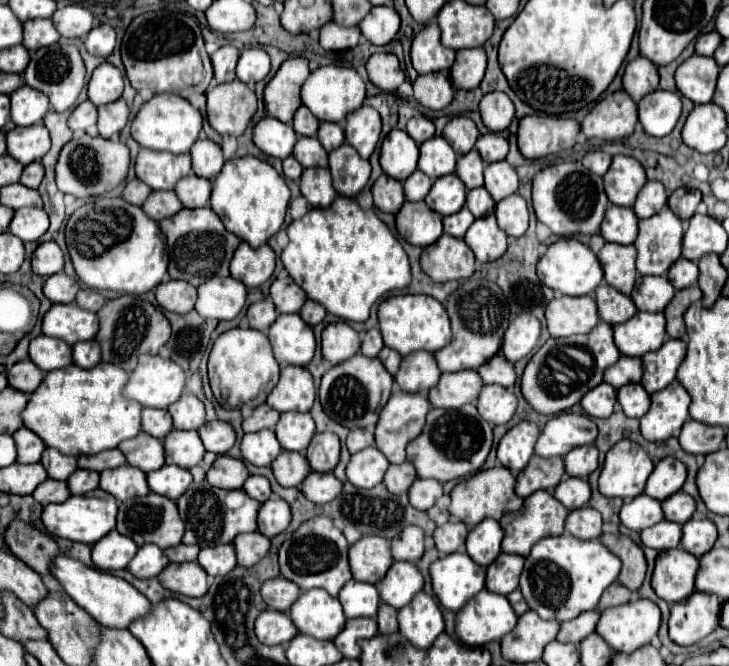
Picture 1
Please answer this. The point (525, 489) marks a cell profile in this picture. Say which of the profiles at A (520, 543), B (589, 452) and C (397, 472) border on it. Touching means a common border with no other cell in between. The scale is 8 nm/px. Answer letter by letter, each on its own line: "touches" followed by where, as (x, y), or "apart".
A: touches (539, 490)
B: touches (564, 465)
C: apart

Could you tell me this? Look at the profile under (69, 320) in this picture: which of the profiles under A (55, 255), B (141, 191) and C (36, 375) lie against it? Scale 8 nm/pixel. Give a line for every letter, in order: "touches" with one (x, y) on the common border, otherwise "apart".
A: apart
B: apart
C: apart

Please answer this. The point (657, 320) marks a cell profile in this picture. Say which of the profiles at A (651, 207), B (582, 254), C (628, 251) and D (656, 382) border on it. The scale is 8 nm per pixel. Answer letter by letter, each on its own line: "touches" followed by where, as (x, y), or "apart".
A: apart
B: apart
C: apart
D: touches (655, 350)

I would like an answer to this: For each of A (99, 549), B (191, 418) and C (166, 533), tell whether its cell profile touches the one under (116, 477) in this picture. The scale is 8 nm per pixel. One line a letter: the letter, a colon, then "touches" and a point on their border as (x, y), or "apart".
A: apart
B: apart
C: touches (134, 497)

